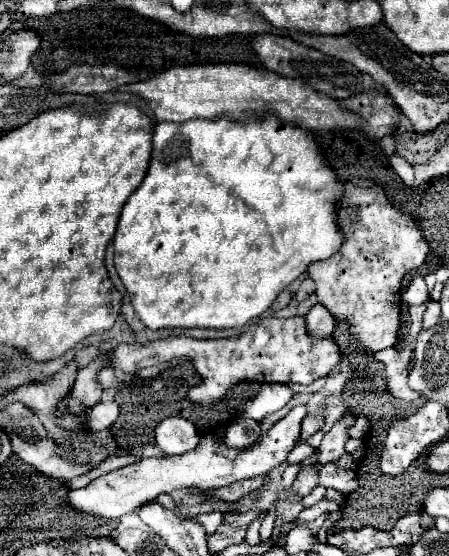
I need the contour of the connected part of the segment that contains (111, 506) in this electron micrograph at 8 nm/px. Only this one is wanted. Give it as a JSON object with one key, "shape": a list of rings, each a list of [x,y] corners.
{"shape":[[[304,404],[292,408],[264,436],[260,436],[256,440],[256,444],[252,444],[250,448],[244,448],[244,450],[228,448],[228,446],[224,446],[224,442],[216,442],[208,434],[200,440],[196,450],[186,452],[184,456],[144,458],[142,462],[108,472],[96,480],[92,480],[84,488],[68,490],[68,504],[78,514],[118,520],[120,516],[134,512],[144,502],[158,498],[158,494],[164,494],[164,492],[170,494],[172,490],[182,488],[182,486],[198,486],[202,490],[212,490],[212,488],[228,486],[238,480],[268,476],[274,468],[278,468],[286,460],[288,452],[294,448],[294,442],[300,436],[300,424],[302,424],[304,416],[306,416]]]}

